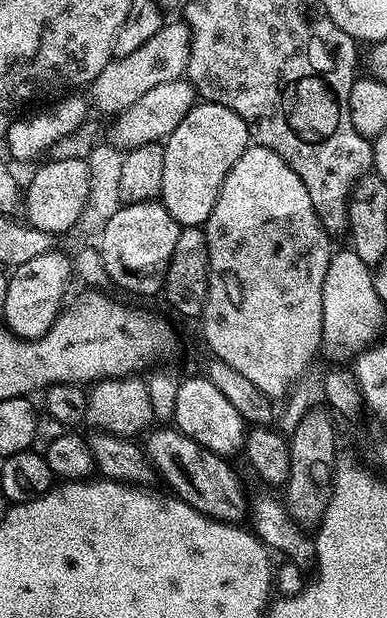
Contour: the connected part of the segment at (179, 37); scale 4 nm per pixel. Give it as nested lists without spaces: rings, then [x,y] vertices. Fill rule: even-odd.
[[[178,21],[179,23],[171,23],[168,22],[166,25],[164,25],[161,30],[156,33],[153,37],[149,37],[149,41],[145,41],[145,45],[141,45],[141,49],[137,49],[137,53],[129,53],[129,57],[121,57],[120,59],[112,58],[110,63],[107,63],[105,65],[105,69],[101,69],[101,73],[98,75],[98,77],[95,78],[94,83],[90,84],[89,92],[91,91],[90,98],[93,100],[95,98],[95,103],[97,106],[100,107],[101,110],[104,111],[105,114],[111,115],[110,117],[118,116],[119,112],[125,110],[125,108],[133,105],[135,101],[139,97],[142,97],[149,91],[149,89],[154,89],[157,87],[157,85],[162,85],[165,82],[173,82],[175,80],[178,80],[180,76],[184,74],[187,70],[187,62],[189,61],[189,57],[191,56],[191,29],[187,26],[186,22]]]

